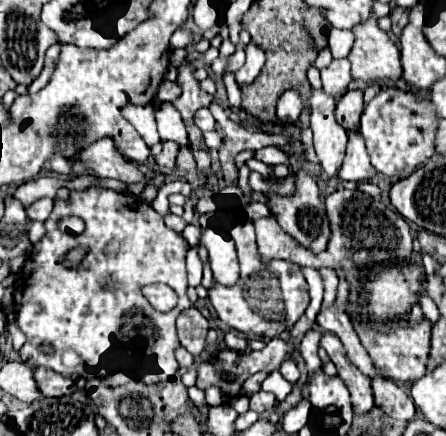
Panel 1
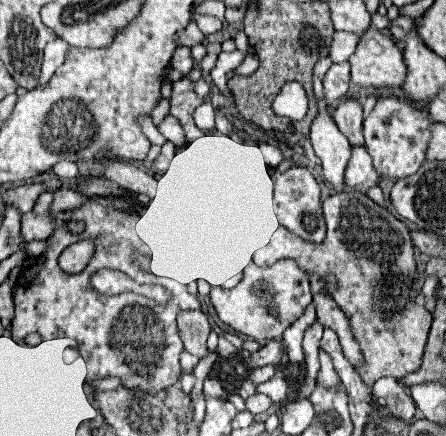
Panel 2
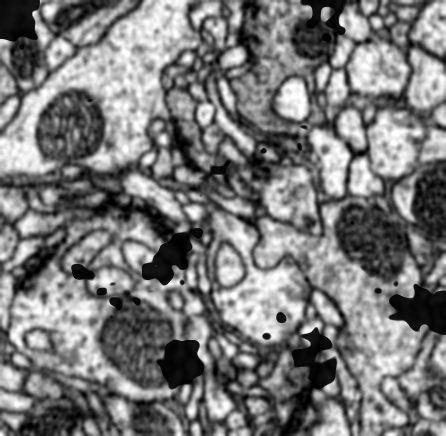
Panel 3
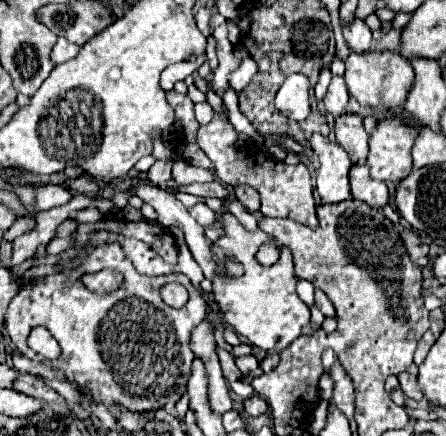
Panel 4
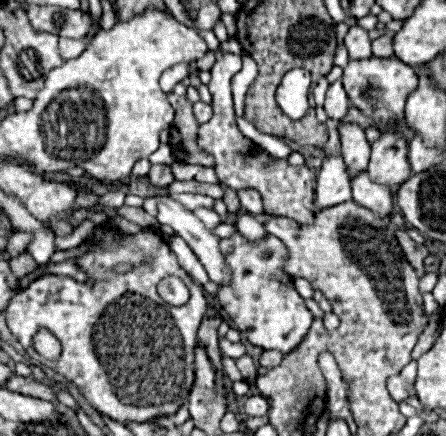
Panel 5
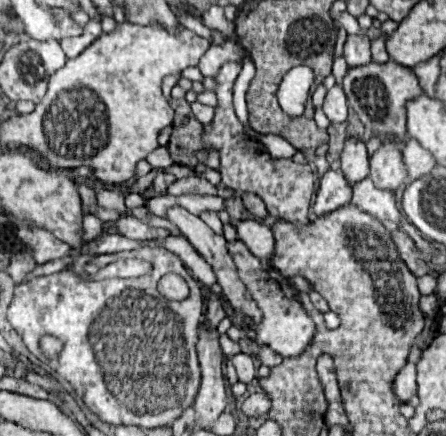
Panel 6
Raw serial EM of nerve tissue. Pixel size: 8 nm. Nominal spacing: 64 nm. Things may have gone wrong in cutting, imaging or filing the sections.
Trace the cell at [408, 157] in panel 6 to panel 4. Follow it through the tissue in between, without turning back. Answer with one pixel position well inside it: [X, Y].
[432, 149]

